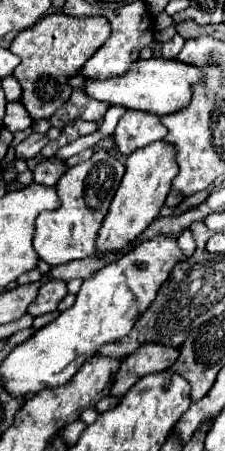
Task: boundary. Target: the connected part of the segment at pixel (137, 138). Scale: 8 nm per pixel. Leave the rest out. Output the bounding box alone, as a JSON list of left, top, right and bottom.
[113,110,167,156]

